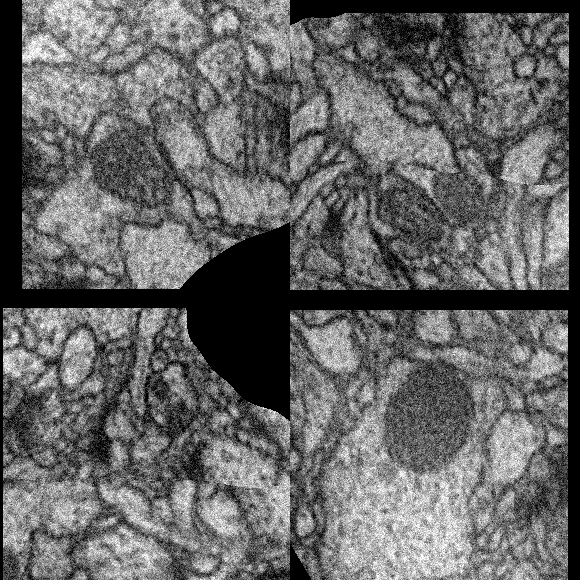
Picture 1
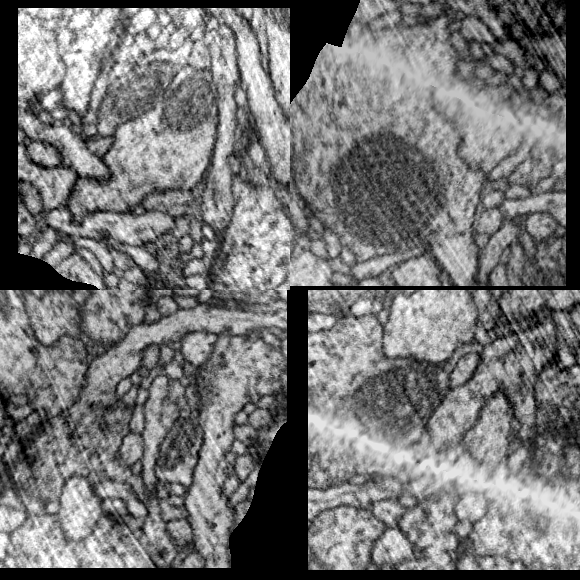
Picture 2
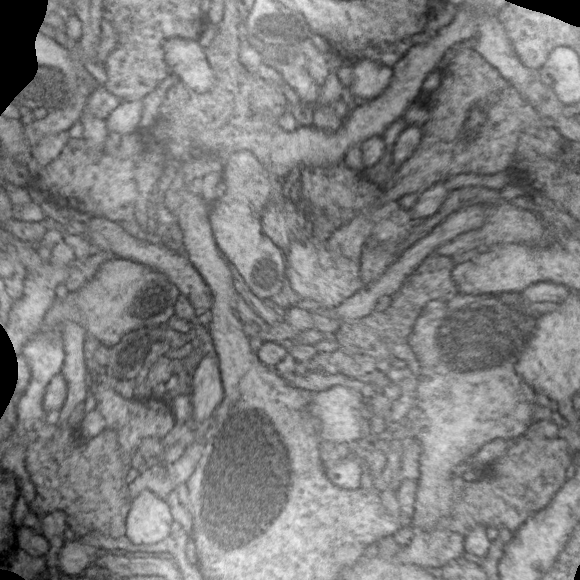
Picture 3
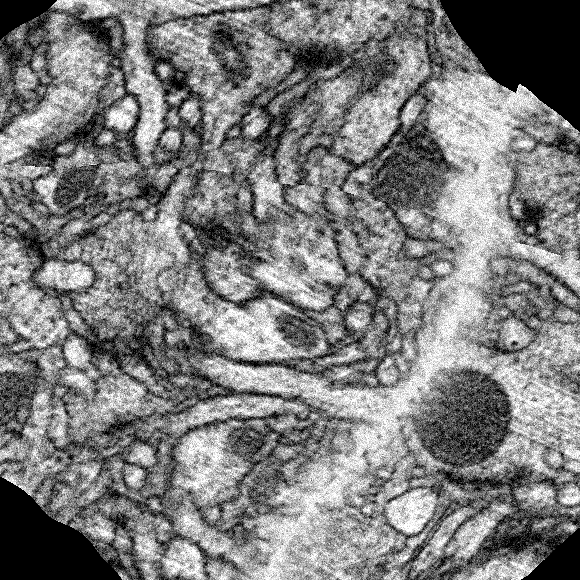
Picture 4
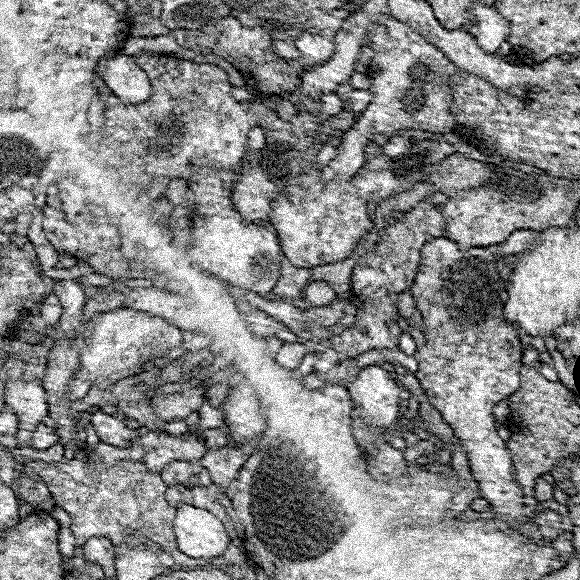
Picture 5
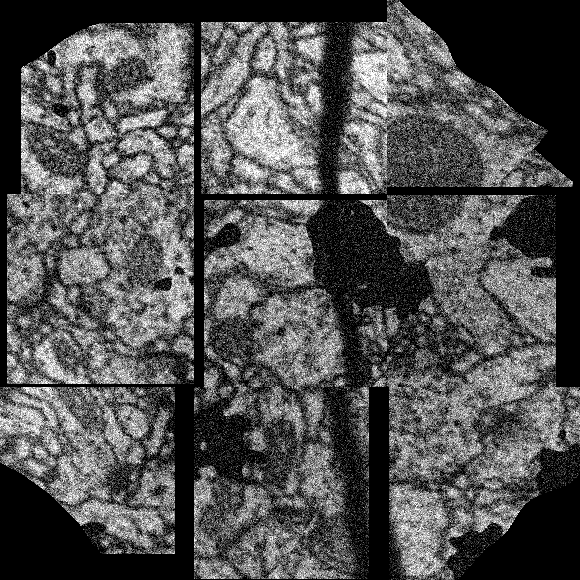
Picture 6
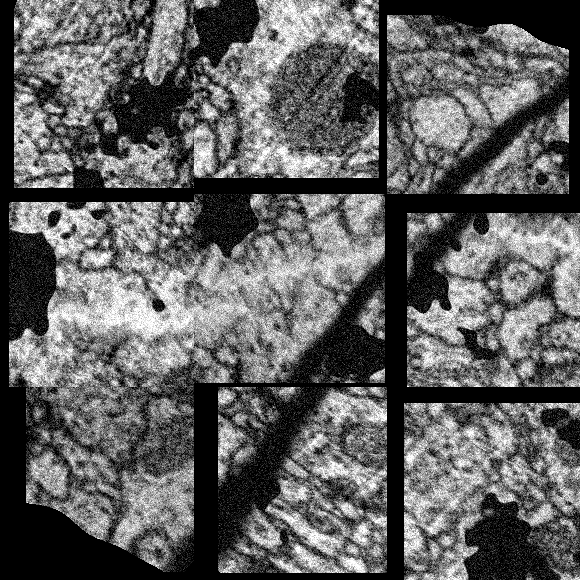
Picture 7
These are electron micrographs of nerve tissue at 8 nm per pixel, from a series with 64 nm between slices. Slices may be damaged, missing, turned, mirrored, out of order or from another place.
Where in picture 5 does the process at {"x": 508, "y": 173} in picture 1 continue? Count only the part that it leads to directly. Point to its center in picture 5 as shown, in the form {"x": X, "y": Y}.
{"x": 312, "y": 521}

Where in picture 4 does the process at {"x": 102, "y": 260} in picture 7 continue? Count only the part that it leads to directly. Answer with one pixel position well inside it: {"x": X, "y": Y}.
{"x": 413, "y": 108}

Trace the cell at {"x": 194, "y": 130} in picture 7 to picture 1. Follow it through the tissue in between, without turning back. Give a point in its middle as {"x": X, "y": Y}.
{"x": 512, "y": 441}

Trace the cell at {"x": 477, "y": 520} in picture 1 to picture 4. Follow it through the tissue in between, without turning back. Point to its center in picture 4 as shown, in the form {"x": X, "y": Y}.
{"x": 514, "y": 333}

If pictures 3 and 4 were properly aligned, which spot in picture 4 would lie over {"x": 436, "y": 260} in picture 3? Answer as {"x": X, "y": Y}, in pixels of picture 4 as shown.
{"x": 310, "y": 154}

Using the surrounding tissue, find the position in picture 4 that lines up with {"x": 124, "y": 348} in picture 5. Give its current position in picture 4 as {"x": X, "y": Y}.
{"x": 221, "y": 457}

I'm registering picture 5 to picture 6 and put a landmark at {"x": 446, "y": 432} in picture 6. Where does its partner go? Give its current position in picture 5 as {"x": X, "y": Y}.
{"x": 485, "y": 373}

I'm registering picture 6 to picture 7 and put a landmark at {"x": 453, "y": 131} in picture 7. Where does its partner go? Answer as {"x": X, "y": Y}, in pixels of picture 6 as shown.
{"x": 368, "y": 66}

